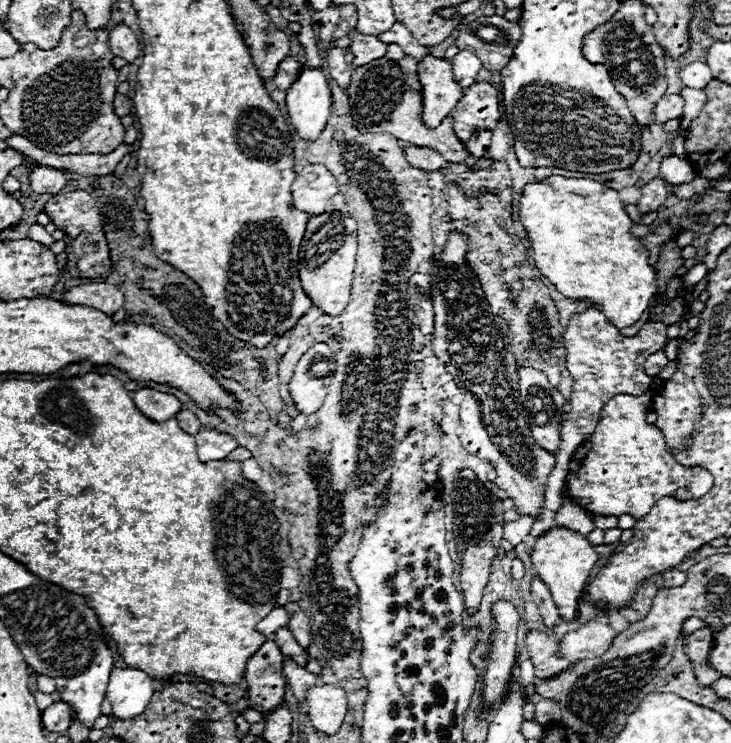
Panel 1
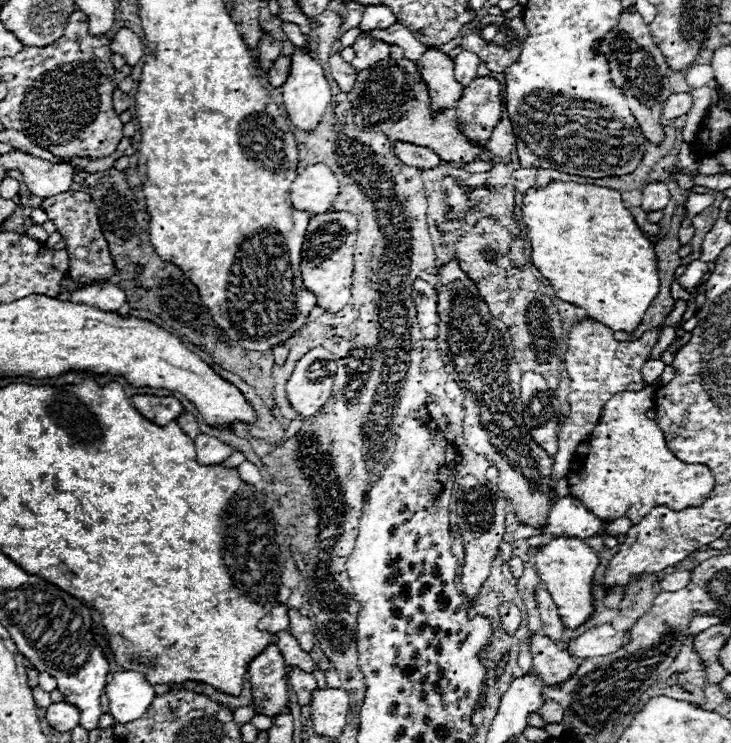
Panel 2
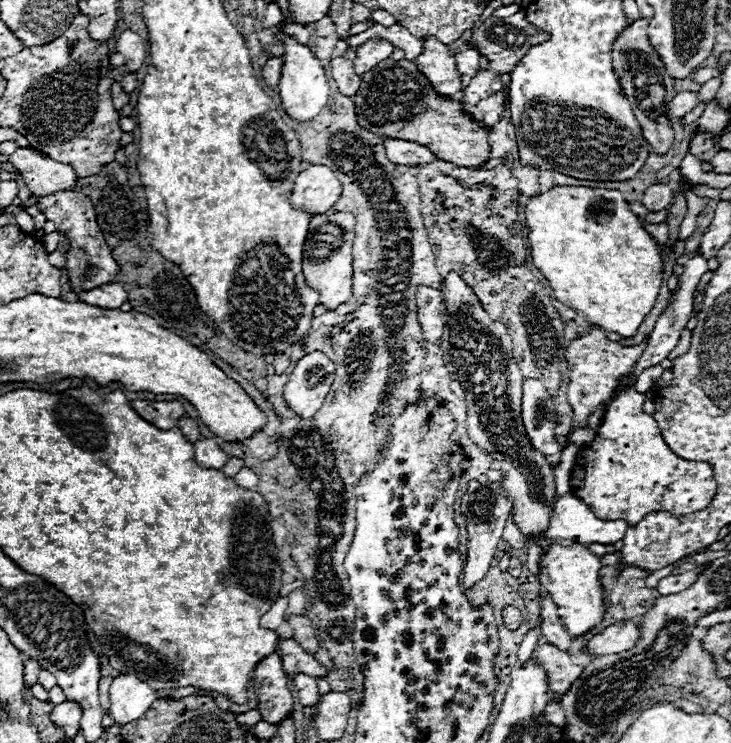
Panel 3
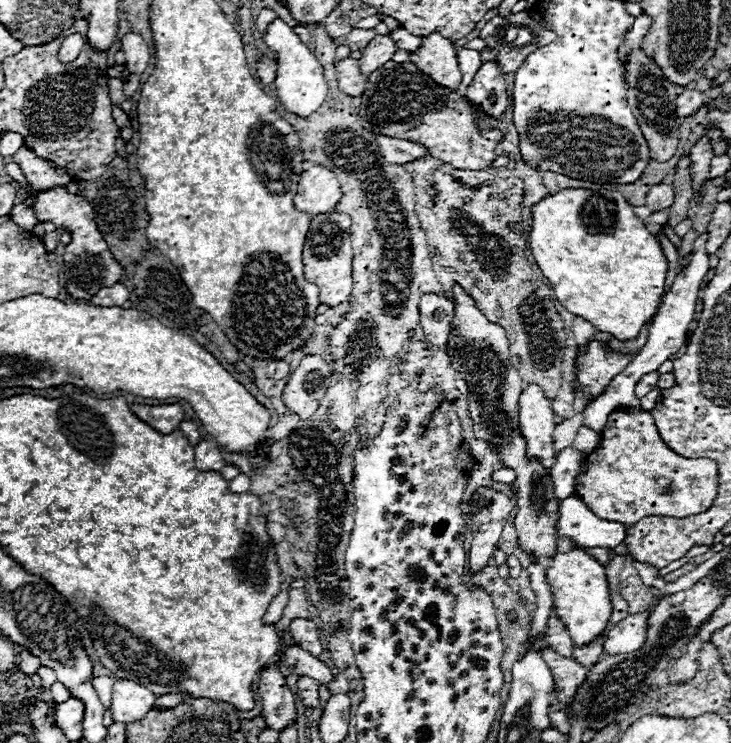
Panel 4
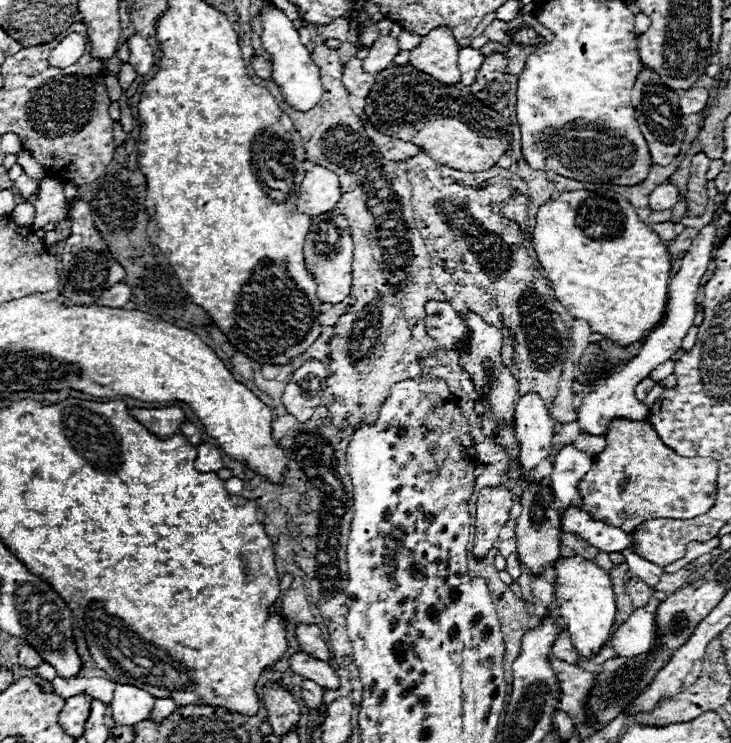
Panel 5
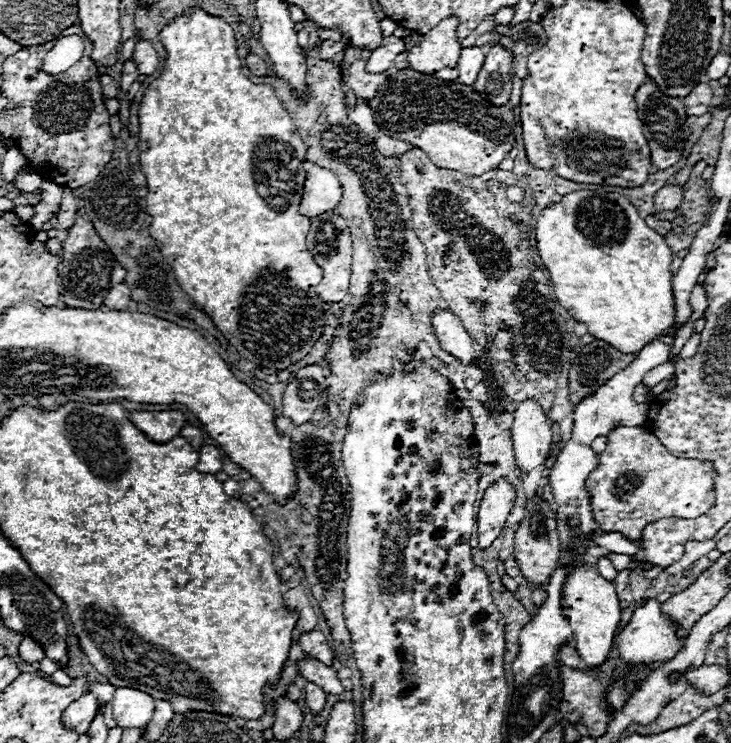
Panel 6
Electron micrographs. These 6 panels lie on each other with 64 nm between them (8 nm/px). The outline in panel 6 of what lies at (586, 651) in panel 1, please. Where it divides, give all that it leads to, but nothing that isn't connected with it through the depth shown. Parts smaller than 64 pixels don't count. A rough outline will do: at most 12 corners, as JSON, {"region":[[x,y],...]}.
{"region":[[658,600],[640,606],[614,646],[632,664],[674,658],[682,640]]}

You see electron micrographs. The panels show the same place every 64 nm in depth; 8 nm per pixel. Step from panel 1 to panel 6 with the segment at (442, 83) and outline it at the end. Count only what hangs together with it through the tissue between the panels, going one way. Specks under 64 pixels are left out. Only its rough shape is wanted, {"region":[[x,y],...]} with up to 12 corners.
{"region":[[456,16],[408,52],[410,68],[454,82],[460,40]]}

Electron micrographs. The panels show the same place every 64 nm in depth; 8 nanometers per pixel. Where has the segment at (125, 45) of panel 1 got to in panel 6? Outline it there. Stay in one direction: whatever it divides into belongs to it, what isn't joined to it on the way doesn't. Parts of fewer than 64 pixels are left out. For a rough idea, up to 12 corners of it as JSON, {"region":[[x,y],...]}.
{"region":[[148,40],[136,42],[132,60],[138,74],[152,74],[160,66]]}

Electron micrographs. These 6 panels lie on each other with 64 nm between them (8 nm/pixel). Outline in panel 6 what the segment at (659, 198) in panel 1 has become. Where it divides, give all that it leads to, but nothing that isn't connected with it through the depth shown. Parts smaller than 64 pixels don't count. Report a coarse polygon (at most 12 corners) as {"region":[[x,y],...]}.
{"region":[[664,186],[654,196],[658,212],[676,210],[684,198],[680,186]]}

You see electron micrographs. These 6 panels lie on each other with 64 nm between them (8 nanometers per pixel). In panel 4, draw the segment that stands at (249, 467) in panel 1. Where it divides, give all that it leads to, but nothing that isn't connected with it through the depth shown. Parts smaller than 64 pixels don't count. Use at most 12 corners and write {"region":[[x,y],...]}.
{"region":[[238,474],[230,480],[232,492],[248,492],[252,478]]}

